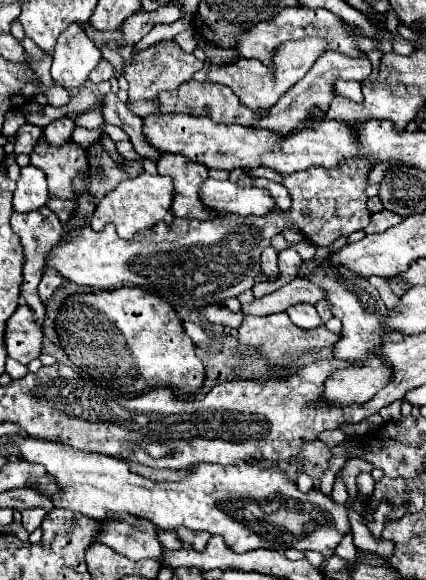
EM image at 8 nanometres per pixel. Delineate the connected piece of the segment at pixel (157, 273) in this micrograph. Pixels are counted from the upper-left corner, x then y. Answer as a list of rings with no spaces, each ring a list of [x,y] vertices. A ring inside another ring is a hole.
[[[354,157],[330,169],[314,165],[292,175],[282,175],[282,185],[292,197],[292,207],[288,211],[274,207],[264,217],[222,215],[208,221],[174,219],[170,225],[160,221],[134,239],[118,237],[114,225],[106,225],[100,233],[84,227],[78,233],[72,231],[68,241],[60,241],[50,251],[46,269],[56,269],[64,279],[88,285],[94,291],[140,287],[172,307],[202,309],[222,305],[226,299],[254,287],[262,251],[284,229],[298,229],[316,247],[326,247],[338,237],[362,231],[370,221],[366,185],[374,165],[368,159]]]

